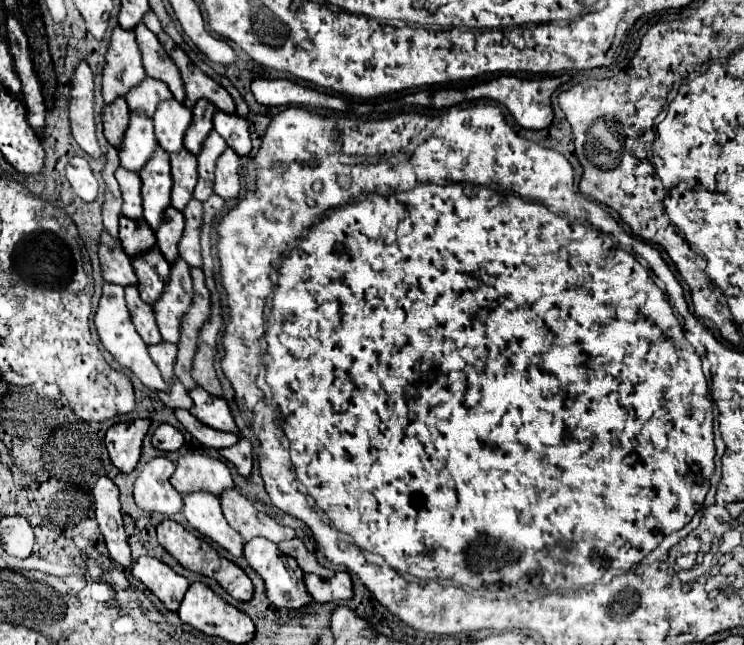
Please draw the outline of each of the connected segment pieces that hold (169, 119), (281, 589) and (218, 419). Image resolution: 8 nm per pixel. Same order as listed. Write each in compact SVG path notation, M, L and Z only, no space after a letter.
M168 99L156 107L152 119L154 119L154 135L168 153L184 149L184 131L192 121L192 111L188 107L184 107L176 99Z
M252 539L252 543L244 545L244 557L248 561L248 565L264 579L266 585L266 595L270 599L270 603L274 603L276 607L286 607L286 609L302 609L306 605L310 605L314 599L308 595L306 585L304 585L304 573L300 571L296 559L284 555L276 543L268 541L268 539Z
M194 387L192 391L188 391L188 395L194 401L190 413L196 419L200 419L208 427L216 427L218 431L238 433L238 427L236 427L236 423L234 423L234 419L230 415L230 409L228 409L224 399L210 395L202 387Z

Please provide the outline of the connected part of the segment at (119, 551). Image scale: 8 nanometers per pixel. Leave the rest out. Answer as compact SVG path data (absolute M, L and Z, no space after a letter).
M100 477L92 493L94 493L94 503L96 503L96 519L106 539L110 557L122 567L130 567L132 557L130 557L126 533L124 533L120 501L118 501L118 487L108 477Z

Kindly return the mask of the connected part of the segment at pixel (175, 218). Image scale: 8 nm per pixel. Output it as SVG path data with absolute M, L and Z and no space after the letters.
M172 205L164 211L164 217L156 229L156 245L162 251L162 255L172 263L178 257L178 241L184 231L184 217L180 211L176 211Z

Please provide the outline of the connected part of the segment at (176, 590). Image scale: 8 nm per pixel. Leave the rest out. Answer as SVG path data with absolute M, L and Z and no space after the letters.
M140 557L132 565L132 575L140 579L170 611L178 611L190 585L184 577L154 557Z

